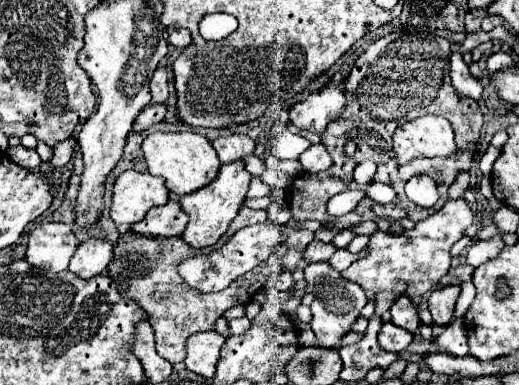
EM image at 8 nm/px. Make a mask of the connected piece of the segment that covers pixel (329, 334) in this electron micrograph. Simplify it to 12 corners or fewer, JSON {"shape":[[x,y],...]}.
{"shape":[[328,261],[304,267],[310,327],[338,349],[366,293]]}

